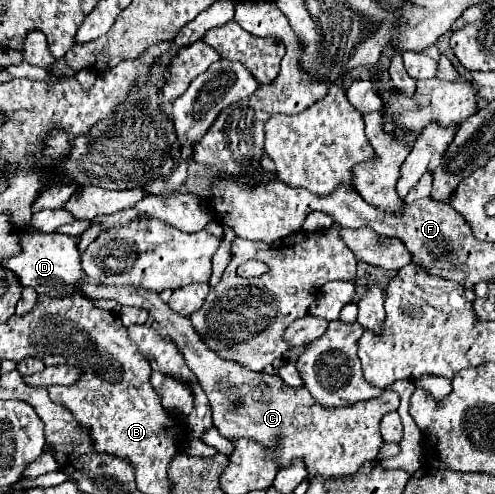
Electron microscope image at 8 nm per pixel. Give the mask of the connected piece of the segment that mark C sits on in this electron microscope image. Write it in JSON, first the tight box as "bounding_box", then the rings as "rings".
{"bounding_box":[81,278,399,478],"rings":[[[85,278],[81,282],[81,292],[87,298],[113,298],[119,304],[139,306],[149,312],[151,318],[171,336],[183,354],[187,366],[197,376],[199,386],[205,390],[211,410],[213,424],[225,438],[251,438],[261,444],[269,458],[277,460],[281,468],[291,466],[295,458],[303,458],[309,478],[341,478],[355,474],[365,462],[373,462],[383,446],[379,434],[379,422],[387,412],[399,408],[397,392],[383,392],[381,396],[357,402],[343,408],[325,408],[315,402],[315,398],[305,388],[287,386],[277,374],[251,372],[239,362],[225,360],[209,350],[199,334],[193,330],[189,318],[173,312],[165,302],[161,302],[157,292],[133,288],[133,286],[105,286]]]}

